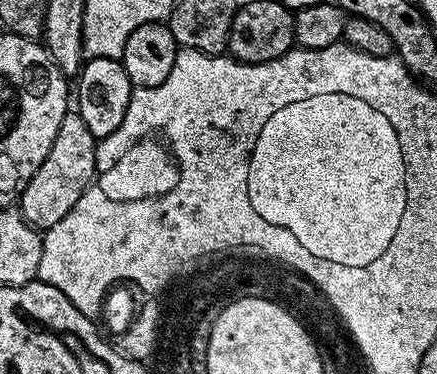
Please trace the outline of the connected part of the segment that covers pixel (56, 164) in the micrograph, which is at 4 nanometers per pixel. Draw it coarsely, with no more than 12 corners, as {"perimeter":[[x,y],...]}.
{"perimeter":[[67,113],[21,216],[59,225],[97,174],[98,140]]}

